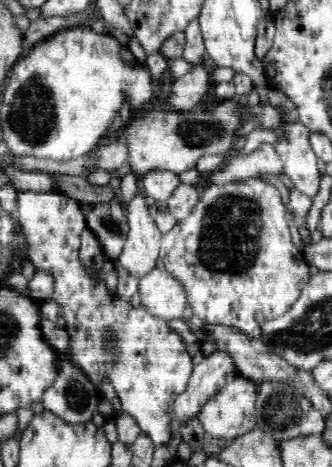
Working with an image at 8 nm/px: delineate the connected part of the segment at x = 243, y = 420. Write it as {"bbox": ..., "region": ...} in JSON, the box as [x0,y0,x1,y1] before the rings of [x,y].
{"bbox":[197,375,257,440],"region":[[[237,375],[227,380],[227,383],[198,410],[197,419],[199,425],[214,437],[223,437],[223,439],[227,440],[233,440],[237,436],[249,433],[257,426],[257,393],[257,384],[243,375]]]}

